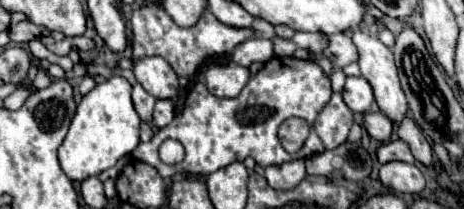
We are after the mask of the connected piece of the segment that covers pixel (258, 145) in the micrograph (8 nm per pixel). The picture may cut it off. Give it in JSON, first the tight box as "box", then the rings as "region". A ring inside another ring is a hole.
{"box":[131,57,331,177],"region":[[[275,57],[249,79],[245,89],[235,99],[219,99],[211,95],[203,83],[197,83],[187,95],[181,115],[175,117],[167,127],[159,129],[151,141],[139,143],[131,155],[137,161],[153,165],[163,177],[173,177],[179,171],[179,165],[165,165],[159,159],[157,149],[165,139],[177,139],[183,143],[185,159],[181,163],[181,169],[193,175],[211,175],[213,171],[223,169],[229,163],[243,161],[245,157],[253,157],[261,167],[287,163],[293,159],[307,159],[309,155],[325,151],[319,135],[311,131],[305,145],[295,155],[291,155],[281,147],[277,129],[289,117],[301,117],[307,123],[313,123],[329,97],[331,81],[323,75],[317,63],[309,59],[303,61],[295,57]]]}

